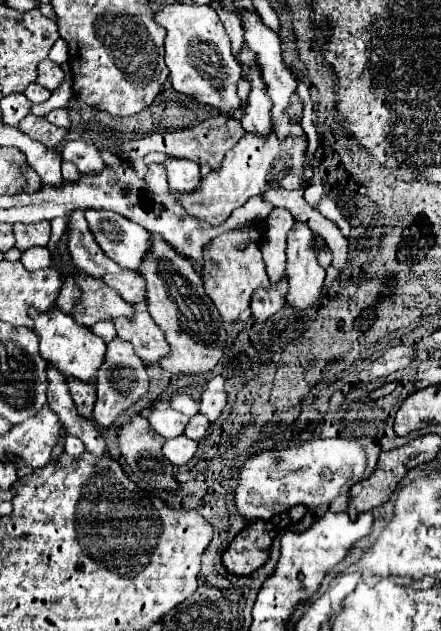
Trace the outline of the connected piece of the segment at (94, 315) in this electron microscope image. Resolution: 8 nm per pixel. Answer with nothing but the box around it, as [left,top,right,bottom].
[72,271,134,327]

